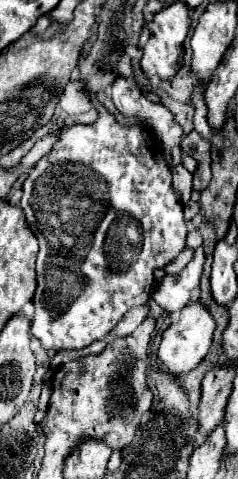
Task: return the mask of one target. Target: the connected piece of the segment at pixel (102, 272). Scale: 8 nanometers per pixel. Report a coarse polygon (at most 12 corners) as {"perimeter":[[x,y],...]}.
{"perimeter":[[142,123],[60,131],[20,199],[44,349],[84,349],[186,247]]}

